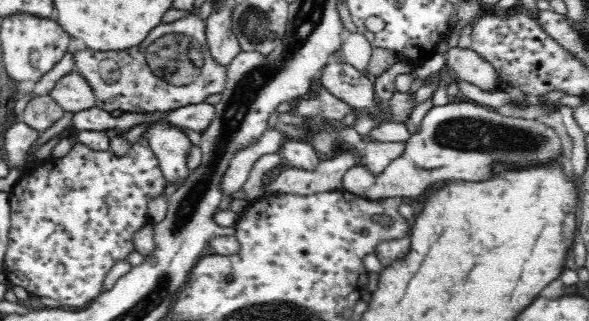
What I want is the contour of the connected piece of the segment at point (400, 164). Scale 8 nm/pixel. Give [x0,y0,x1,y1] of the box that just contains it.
[343,102,562,200]

